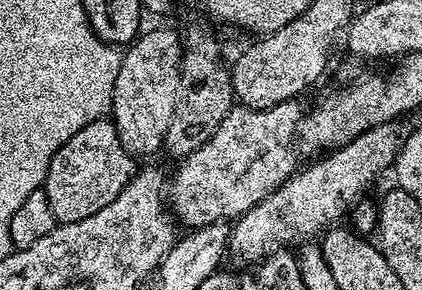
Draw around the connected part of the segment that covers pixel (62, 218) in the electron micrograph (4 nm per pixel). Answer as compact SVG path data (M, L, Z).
M99 119L88 123L76 131L76 135L72 135L64 147L54 152L46 169L44 188L55 222L59 225L80 223L80 219L96 215L96 211L108 207L108 203L112 203L112 199L124 191L135 172L135 158L120 143L113 120Z

